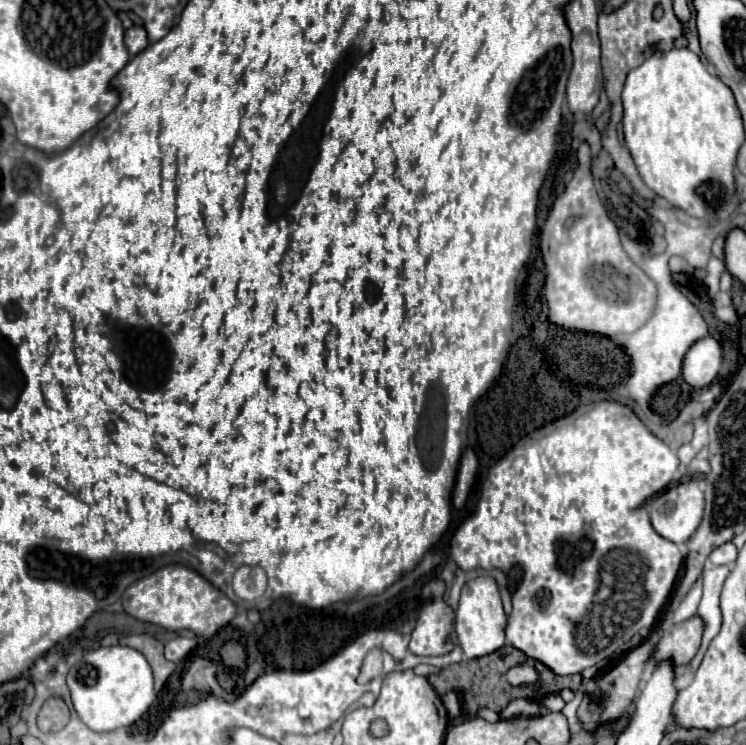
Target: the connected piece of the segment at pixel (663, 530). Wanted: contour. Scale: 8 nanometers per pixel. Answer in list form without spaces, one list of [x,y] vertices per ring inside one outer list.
[[[695,481],[679,483],[649,503],[651,525],[661,537],[681,545],[699,527],[703,505],[703,493]]]

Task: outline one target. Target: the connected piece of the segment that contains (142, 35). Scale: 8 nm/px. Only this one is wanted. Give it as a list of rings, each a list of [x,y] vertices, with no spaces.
[[[137,25],[129,27],[125,31],[125,45],[127,45],[127,51],[129,51],[131,57],[137,55],[137,53],[141,53],[149,45],[149,39],[147,39],[145,29],[143,27],[137,27]]]

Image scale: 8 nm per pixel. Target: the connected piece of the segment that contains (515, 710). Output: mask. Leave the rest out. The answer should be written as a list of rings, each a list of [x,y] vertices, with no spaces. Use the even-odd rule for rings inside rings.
[[[515,699],[511,701],[503,713],[501,713],[501,719],[511,719],[511,717],[519,717],[519,715],[539,715],[539,707],[535,701],[531,699]]]

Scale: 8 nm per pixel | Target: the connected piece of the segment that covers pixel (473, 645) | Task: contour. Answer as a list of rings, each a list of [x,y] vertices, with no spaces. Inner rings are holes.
[[[481,575],[481,577],[467,581],[465,587],[461,589],[457,621],[455,621],[457,639],[459,639],[459,645],[465,653],[465,657],[469,657],[469,659],[483,657],[483,655],[489,655],[489,653],[497,651],[499,647],[503,647],[505,645],[505,621],[507,621],[507,617],[505,617],[505,611],[501,605],[497,581],[489,575]]]

